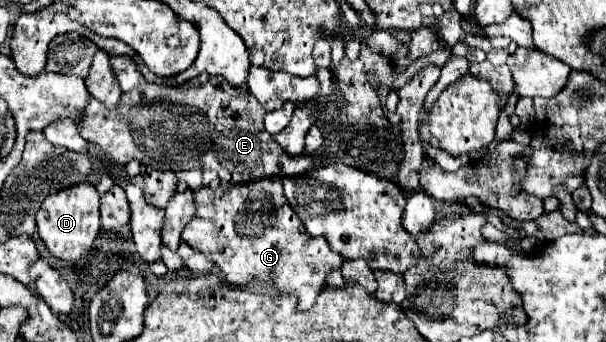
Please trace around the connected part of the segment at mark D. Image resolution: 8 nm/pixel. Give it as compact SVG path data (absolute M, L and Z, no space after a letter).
M77 183L61 189L45 197L41 209L35 213L35 219L39 235L49 251L57 259L77 261L91 249L95 237L99 235L99 193L91 183Z

